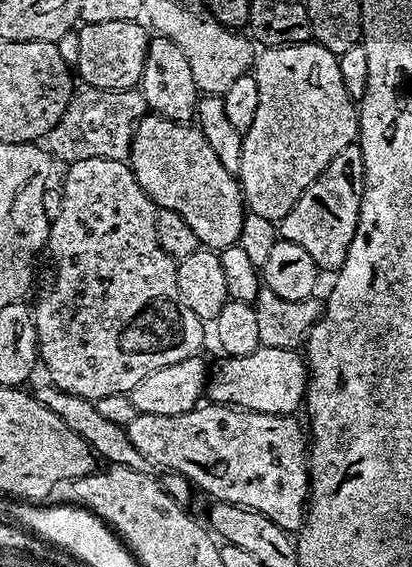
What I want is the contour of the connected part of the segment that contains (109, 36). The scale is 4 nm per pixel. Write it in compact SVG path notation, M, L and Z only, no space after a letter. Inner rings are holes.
M121 20L82 24L77 32L80 38L80 52L76 72L78 76L82 75L82 84L91 84L104 90L124 90L141 85L144 58L148 54L151 37L145 23L138 20Z

